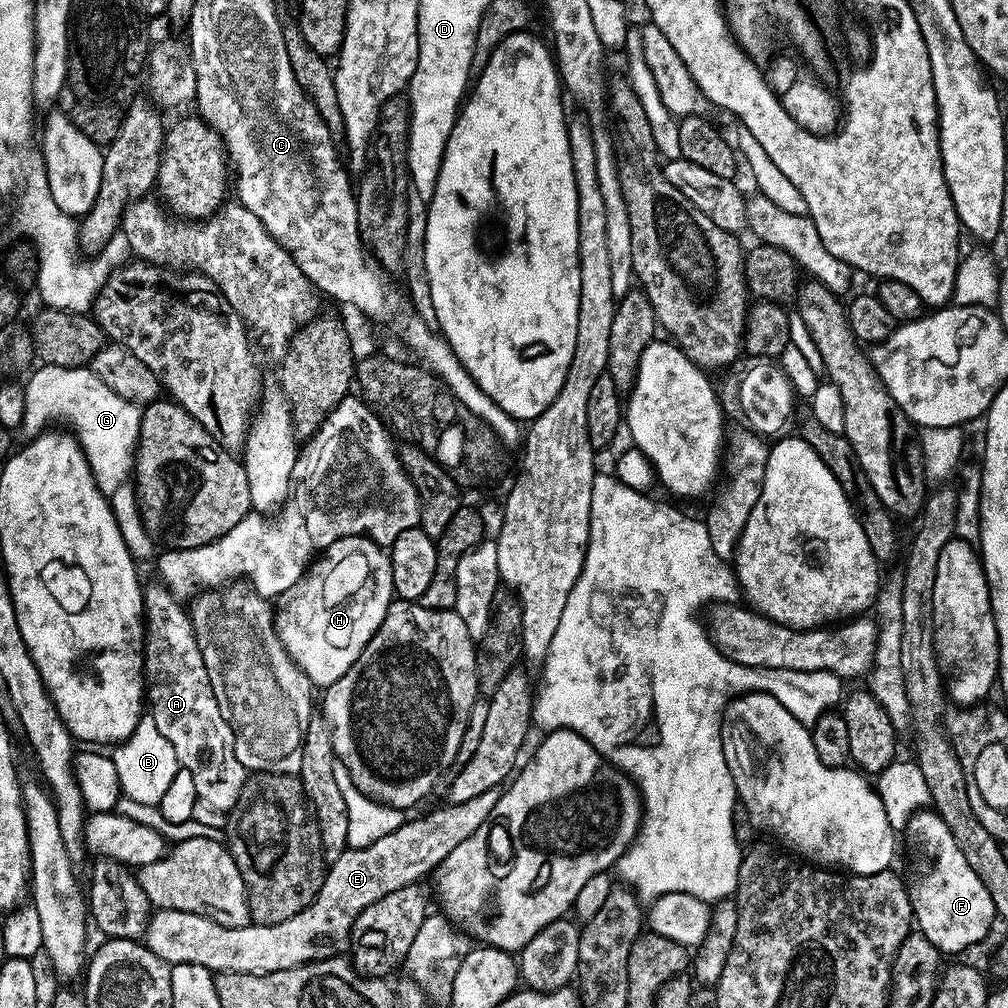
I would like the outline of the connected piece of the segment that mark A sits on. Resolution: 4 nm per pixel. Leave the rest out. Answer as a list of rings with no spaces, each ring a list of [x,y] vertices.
[[[155,583],[144,588],[144,678],[150,715],[166,742],[174,746],[181,768],[190,770],[197,801],[224,814],[238,802],[246,779],[246,770],[236,757],[236,736],[210,686],[189,609],[180,605],[165,584]]]

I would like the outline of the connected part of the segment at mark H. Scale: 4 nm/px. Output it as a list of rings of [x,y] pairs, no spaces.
[[[367,535],[347,536],[319,553],[304,569],[304,576],[294,582],[290,591],[279,597],[280,605],[277,603],[274,608],[276,632],[292,661],[308,675],[313,685],[327,686],[338,682],[338,678],[342,678],[342,674],[354,666],[358,654],[362,654],[378,626],[382,626],[393,599],[389,553],[368,539]]]

